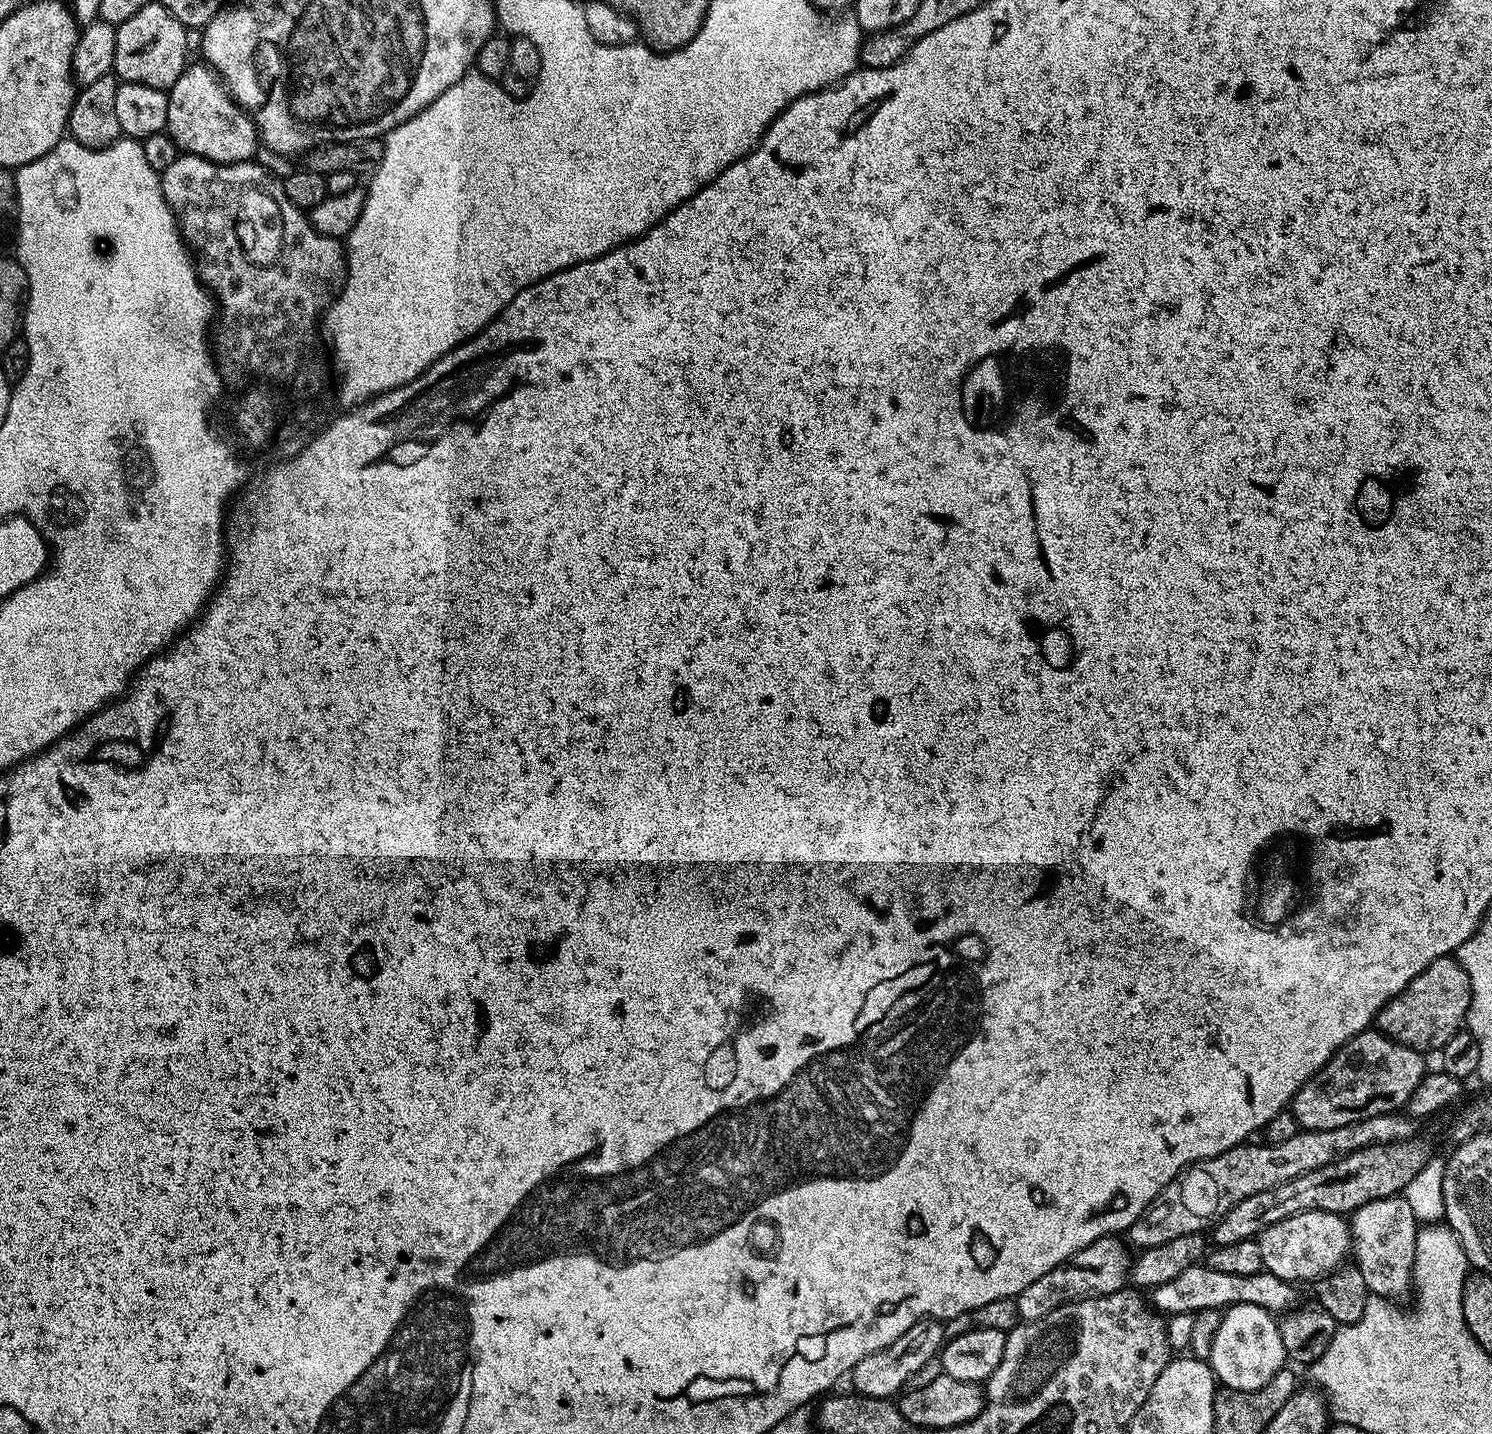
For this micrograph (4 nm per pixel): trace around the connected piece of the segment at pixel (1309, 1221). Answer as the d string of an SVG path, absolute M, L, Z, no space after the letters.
M1322 1210L1299 1212L1263 1228L1258 1243L1262 1250L1263 1271L1289 1282L1312 1279L1315 1281L1331 1272L1349 1255L1350 1224L1338 1213Z

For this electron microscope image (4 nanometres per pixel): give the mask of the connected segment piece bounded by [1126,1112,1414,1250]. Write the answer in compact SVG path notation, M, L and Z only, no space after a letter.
M1387 1112L1374 1118L1366 1118L1362 1122L1350 1122L1350 1126L1338 1126L1338 1130L1299 1130L1286 1142L1276 1145L1245 1142L1212 1159L1196 1161L1158 1193L1155 1200L1148 1205L1148 1211L1128 1229L1127 1239L1143 1250L1162 1246L1162 1242L1170 1242L1170 1238L1182 1238L1182 1234L1204 1232L1251 1194L1272 1189L1276 1184L1289 1181L1298 1174L1321 1168L1336 1157L1345 1156L1358 1148L1403 1141L1411 1137L1414 1132L1411 1123L1413 1121L1407 1115Z

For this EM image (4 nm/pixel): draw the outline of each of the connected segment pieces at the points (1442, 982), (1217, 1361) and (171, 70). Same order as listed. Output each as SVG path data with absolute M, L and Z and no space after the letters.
M1455 955L1443 956L1430 962L1422 974L1415 976L1397 996L1393 996L1376 1015L1374 1024L1391 1040L1428 1054L1431 1048L1443 1049L1465 1027L1471 1007L1472 991L1466 970Z
M1241 1304L1224 1315L1228 1314L1221 1318L1212 1336L1212 1349L1206 1353L1206 1359L1223 1387L1243 1392L1258 1390L1285 1367L1284 1332L1276 1325L1277 1317L1262 1306Z
M149 2L138 10L138 14L134 14L134 18L126 18L126 22L116 28L112 63L115 75L125 84L141 84L165 90L172 88L190 60L188 36L189 29L178 22L178 18L174 18L166 6Z

